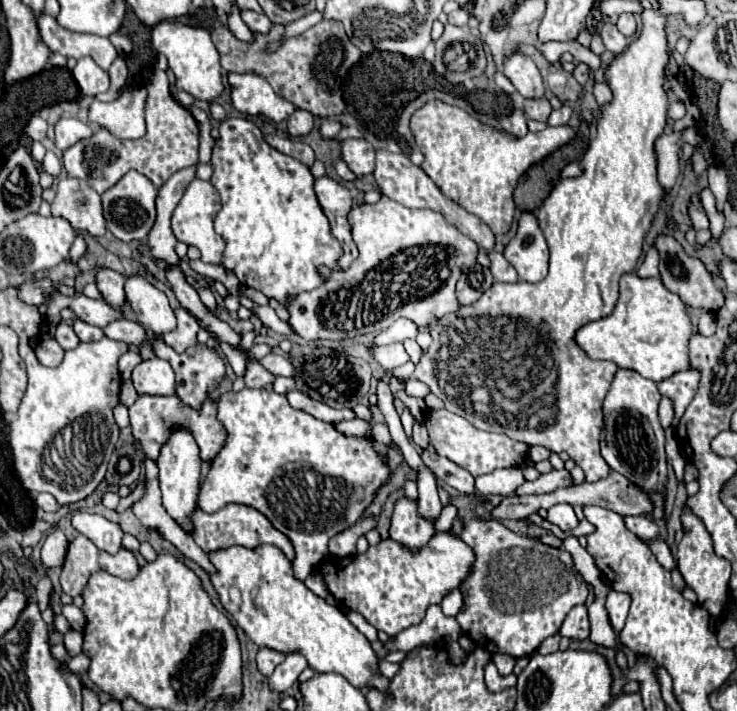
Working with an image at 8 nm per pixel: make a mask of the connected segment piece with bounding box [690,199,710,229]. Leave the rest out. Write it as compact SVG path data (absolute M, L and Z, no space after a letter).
M694 199L694 205L690 207L690 217L692 217L692 225L694 229L708 229L710 227L710 221L708 221L708 215L698 211L696 207L696 199Z

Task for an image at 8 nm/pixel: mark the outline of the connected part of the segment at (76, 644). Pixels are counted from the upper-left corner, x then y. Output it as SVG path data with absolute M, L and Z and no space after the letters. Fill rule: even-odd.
M70 631L64 635L64 643L66 643L66 649L68 653L74 657L82 651L82 633L80 631Z

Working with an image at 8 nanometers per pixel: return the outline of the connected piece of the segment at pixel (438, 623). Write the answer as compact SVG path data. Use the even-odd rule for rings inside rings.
M430 605L422 623L404 629L384 643L388 651L412 651L424 643L446 645L448 641L456 641L460 637L460 627L454 617L446 617L440 605Z

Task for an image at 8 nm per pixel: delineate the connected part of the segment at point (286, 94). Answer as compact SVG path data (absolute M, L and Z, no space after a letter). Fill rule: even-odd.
M322 19L308 31L304 31L298 37L286 37L284 25L272 25L272 29L266 35L254 33L254 41L240 41L228 27L216 25L212 29L212 41L220 53L222 67L226 71L234 73L258 73L268 79L272 89L282 95L286 101L294 103L298 109L306 109L312 115L318 117L332 117L338 115L346 109L346 103L342 99L342 79L348 73L348 69L358 63L362 57L360 49L350 43L342 23ZM280 41L282 45L274 51L268 53L266 47L268 43Z

